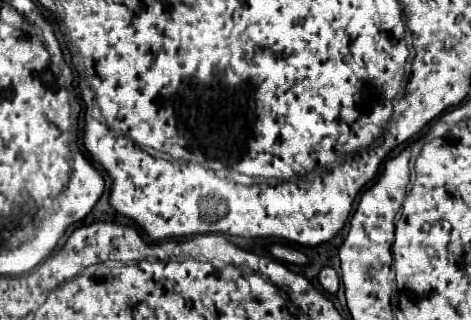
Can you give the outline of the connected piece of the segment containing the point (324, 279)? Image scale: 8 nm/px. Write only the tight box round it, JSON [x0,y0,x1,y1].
[318,267,340,293]

